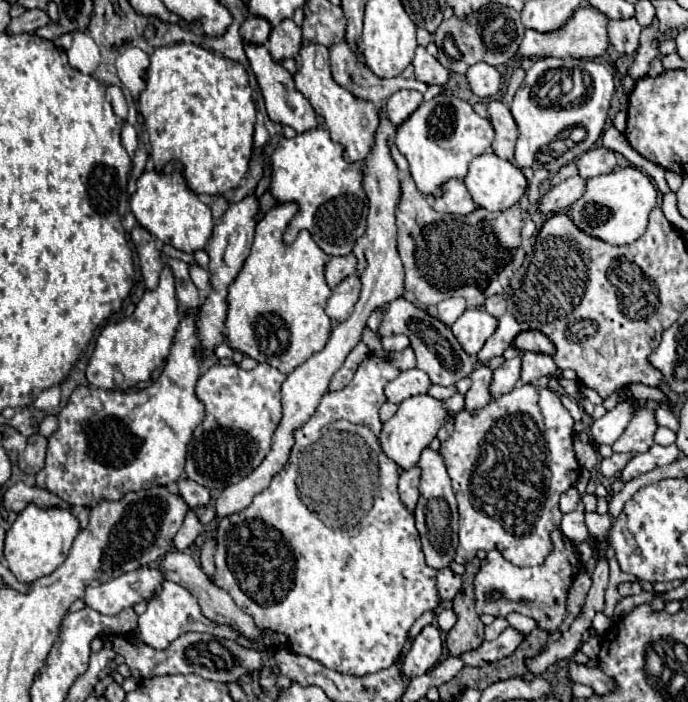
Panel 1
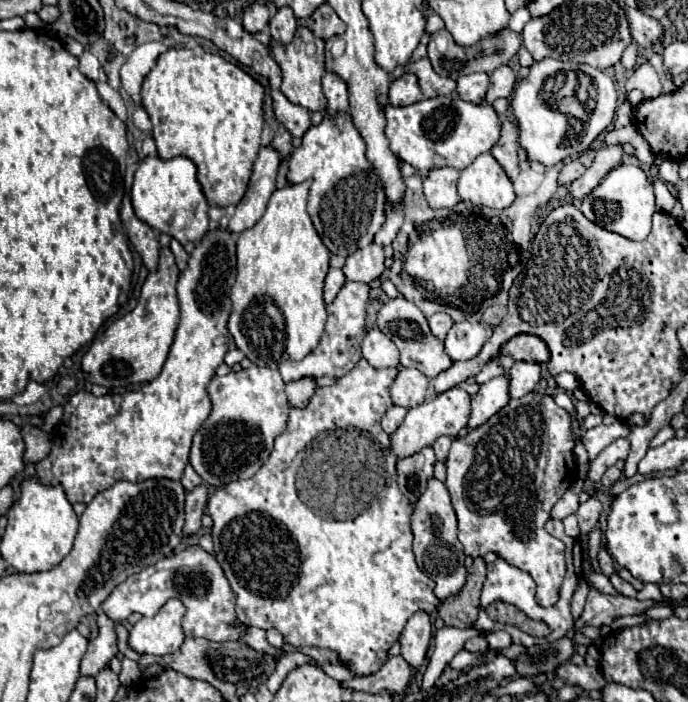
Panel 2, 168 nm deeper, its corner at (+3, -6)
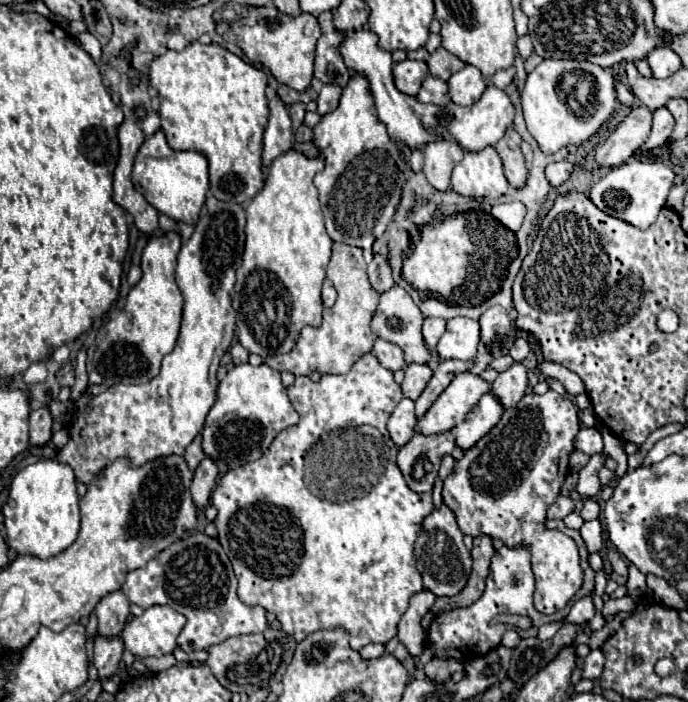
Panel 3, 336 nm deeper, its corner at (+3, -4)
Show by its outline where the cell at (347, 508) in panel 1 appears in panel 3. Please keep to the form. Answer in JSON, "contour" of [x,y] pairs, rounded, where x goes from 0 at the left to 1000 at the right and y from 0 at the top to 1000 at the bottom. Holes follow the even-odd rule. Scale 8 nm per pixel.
{"contour":[[[535,503],[523,514],[512,520],[512,526],[503,534],[471,534],[462,546],[451,543],[448,537],[430,537],[427,548],[419,551],[419,566],[427,577],[427,583],[436,591],[436,600],[410,617],[401,620],[387,648],[381,648],[375,657],[358,660],[346,668],[334,668],[308,699],[305,717],[317,725],[317,734],[311,739],[311,748],[317,754],[317,771],[326,779],[343,825],[346,825],[346,850],[360,865],[381,865],[390,873],[398,873],[401,882],[410,887],[410,899],[427,907],[427,913],[442,913],[448,902],[456,902],[462,896],[500,896],[509,905],[509,919],[515,927],[523,927],[526,922],[538,916],[564,916],[570,907],[576,907],[576,890],[587,870],[593,868],[593,856],[599,845],[616,842],[613,822],[608,811],[602,808],[602,771],[610,756],[613,739],[631,728],[628,702],[602,702],[584,682],[584,674],[576,662],[576,645],[578,637],[570,631],[561,614],[561,600],[570,588],[570,583],[584,568],[584,554],[573,543],[570,528],[558,526],[549,511]]]}

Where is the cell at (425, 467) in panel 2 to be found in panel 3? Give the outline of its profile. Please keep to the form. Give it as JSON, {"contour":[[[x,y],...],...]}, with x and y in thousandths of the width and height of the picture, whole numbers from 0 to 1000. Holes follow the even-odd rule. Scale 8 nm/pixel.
{"contour":[[[654,614],[637,620],[602,620],[593,634],[578,642],[578,665],[605,702],[628,699],[631,682],[637,677],[640,654],[660,640],[660,620]]]}

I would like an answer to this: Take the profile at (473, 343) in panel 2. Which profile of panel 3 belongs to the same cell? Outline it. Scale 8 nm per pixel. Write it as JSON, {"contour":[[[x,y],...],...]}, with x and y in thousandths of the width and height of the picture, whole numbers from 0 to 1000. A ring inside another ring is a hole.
{"contour":[[[660,452],[651,457],[645,477],[637,486],[637,509],[689,514],[698,489],[698,463],[680,452]]]}

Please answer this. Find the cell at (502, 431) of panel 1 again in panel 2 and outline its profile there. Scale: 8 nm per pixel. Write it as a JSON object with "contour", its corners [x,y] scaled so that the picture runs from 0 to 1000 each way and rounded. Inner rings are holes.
{"contour":[[[767,560],[759,568],[741,568],[741,574],[727,588],[712,594],[703,605],[686,611],[674,625],[660,625],[648,657],[648,694],[666,736],[666,768],[674,776],[677,791],[701,793],[709,785],[718,785],[724,793],[735,796],[747,808],[770,816],[779,828],[779,853],[788,865],[802,865],[811,856],[814,836],[823,819],[820,774],[802,765],[791,754],[791,745],[799,739],[799,725],[805,722],[805,717],[837,682],[834,648],[820,648],[820,660],[814,660],[814,654],[797,654],[797,637],[802,637],[802,625],[797,625],[797,603],[802,603],[802,608],[814,608],[814,614],[826,620],[826,631],[837,631],[837,623],[831,617],[831,597],[817,580],[802,574],[802,591],[797,591],[791,568],[782,574],[776,568],[776,560]],[[814,665],[826,665],[826,677],[820,677],[814,688],[791,688],[791,677],[814,677]]]}

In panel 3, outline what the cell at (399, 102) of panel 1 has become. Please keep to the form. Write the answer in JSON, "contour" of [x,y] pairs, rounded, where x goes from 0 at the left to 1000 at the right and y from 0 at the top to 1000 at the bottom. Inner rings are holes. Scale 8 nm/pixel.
{"contour":[[[584,87],[573,93],[573,115],[576,115],[576,127],[581,127],[581,132],[593,132],[593,135],[605,135],[610,130],[610,121],[616,115],[622,104],[622,95],[616,87]]]}

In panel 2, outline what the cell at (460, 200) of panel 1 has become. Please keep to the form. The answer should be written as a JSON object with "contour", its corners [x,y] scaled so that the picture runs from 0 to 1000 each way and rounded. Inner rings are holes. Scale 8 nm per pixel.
{"contour":[[[637,238],[625,241],[625,246],[613,255],[616,258],[616,278],[625,295],[660,295],[669,281],[663,272],[663,255],[669,244],[660,238]]]}

